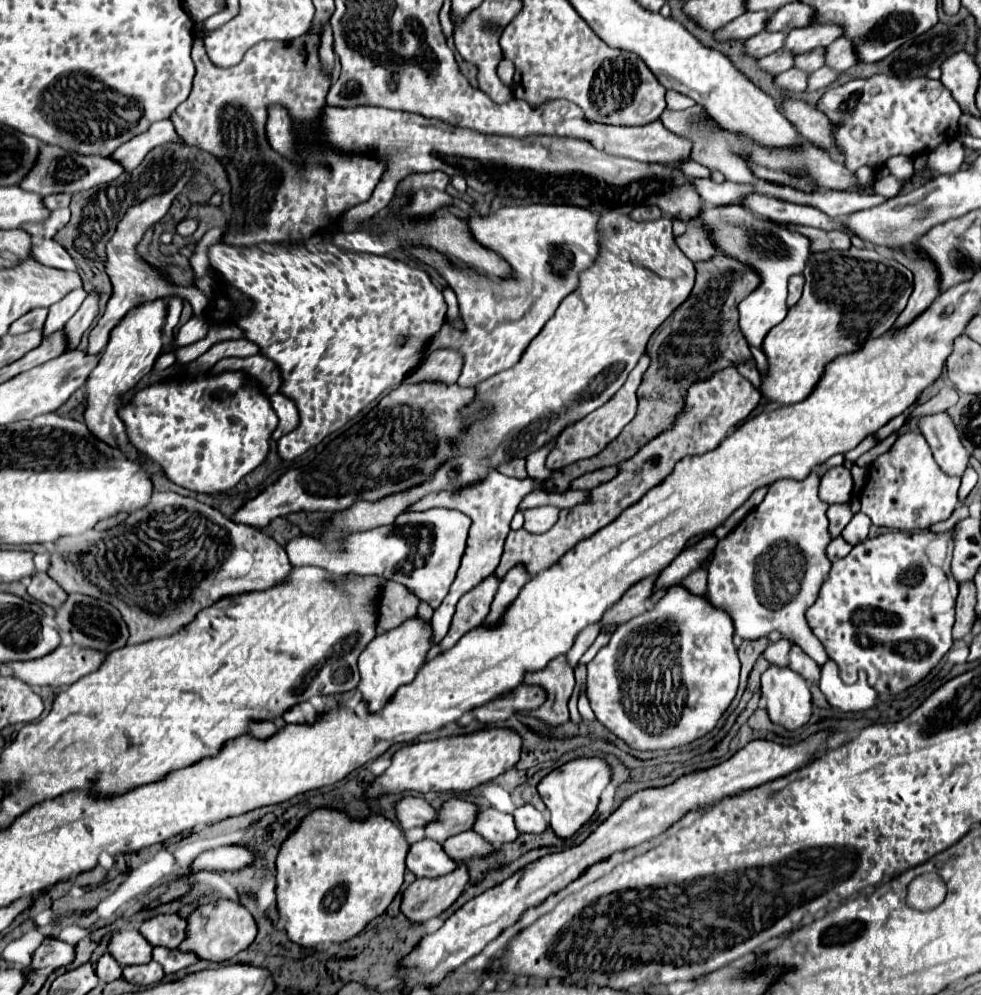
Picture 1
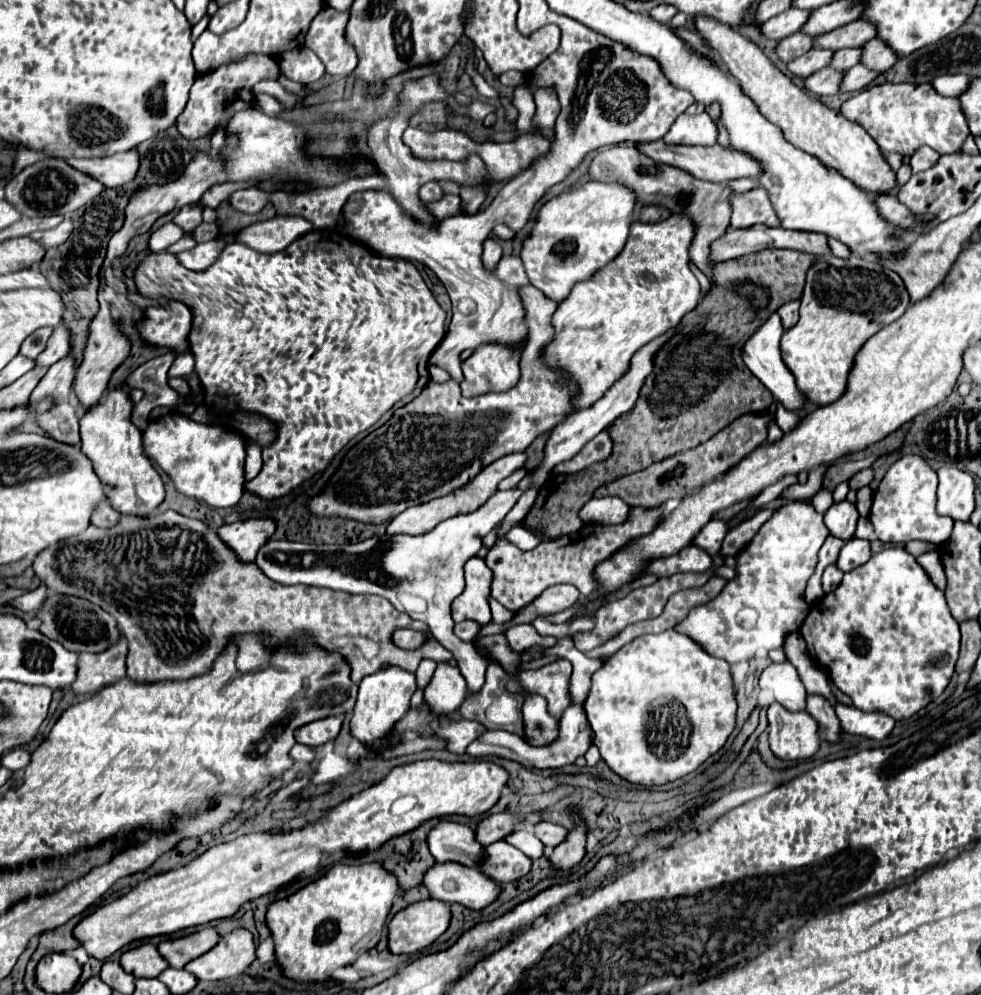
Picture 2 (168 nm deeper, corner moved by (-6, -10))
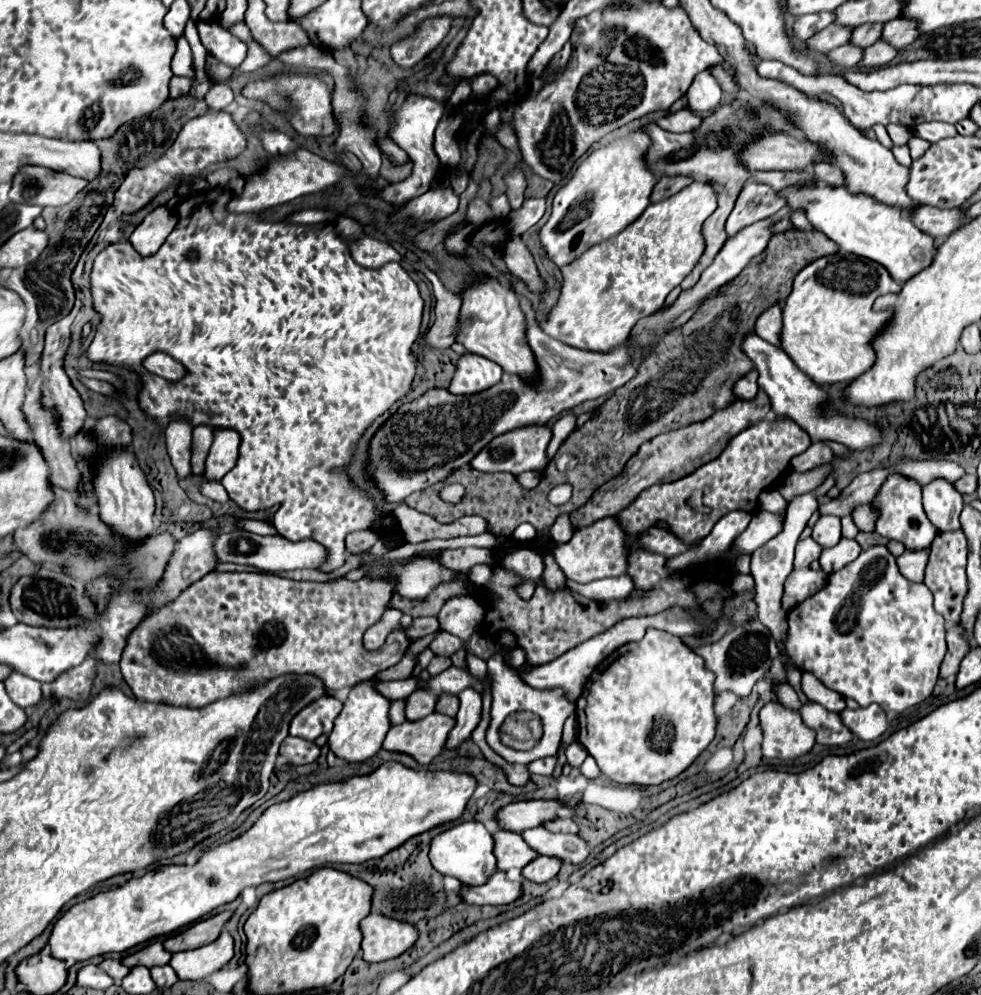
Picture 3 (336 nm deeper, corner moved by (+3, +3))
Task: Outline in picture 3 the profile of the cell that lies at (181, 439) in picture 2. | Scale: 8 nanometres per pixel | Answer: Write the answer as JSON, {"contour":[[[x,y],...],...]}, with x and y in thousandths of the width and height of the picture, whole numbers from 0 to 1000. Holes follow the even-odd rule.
{"contour":[[[206,481],[204,495],[216,504],[222,504],[222,506],[232,504],[232,495],[230,495],[228,487],[224,483],[218,483],[218,481]]]}

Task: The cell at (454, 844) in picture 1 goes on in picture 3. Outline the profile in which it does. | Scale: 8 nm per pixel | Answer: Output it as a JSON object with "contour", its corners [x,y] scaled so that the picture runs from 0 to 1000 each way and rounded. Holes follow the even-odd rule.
{"contour":[[[508,835],[504,837],[504,859],[506,859],[506,869],[510,875],[518,875],[522,871],[532,873],[538,869],[548,857],[536,849],[530,837],[522,835]]]}

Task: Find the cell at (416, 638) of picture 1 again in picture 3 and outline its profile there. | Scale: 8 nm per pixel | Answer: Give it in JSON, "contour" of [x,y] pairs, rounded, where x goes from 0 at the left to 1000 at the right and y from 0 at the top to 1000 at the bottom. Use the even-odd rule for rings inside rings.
{"contour":[[[373,682],[373,684],[363,686],[357,692],[349,715],[340,725],[340,733],[334,739],[336,753],[351,765],[373,765],[379,759],[383,759],[389,751],[389,745],[391,745],[393,737],[400,731],[398,719],[396,719],[398,705],[391,698],[387,698],[383,688],[385,688],[383,682]]]}

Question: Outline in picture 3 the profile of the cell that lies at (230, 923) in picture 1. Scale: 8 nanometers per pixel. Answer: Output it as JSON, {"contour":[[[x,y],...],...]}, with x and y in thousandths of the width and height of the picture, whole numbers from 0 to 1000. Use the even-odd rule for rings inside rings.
{"contour":[[[228,934],[224,942],[198,956],[175,958],[173,970],[183,984],[210,984],[239,962],[239,942]]]}

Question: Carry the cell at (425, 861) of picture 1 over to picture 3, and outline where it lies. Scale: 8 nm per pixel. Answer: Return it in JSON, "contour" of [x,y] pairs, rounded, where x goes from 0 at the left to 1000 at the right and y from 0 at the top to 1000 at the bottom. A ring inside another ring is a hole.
{"contour":[[[504,875],[497,885],[489,891],[477,891],[471,889],[467,899],[471,906],[481,910],[514,910],[522,908],[526,902],[530,902],[532,893],[528,885],[518,885],[512,875]]]}

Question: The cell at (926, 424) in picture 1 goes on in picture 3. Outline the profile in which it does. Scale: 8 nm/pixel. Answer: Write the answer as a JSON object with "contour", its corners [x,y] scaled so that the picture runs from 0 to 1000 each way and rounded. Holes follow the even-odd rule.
{"contour":[[[956,479],[942,487],[942,514],[956,534],[977,532],[979,514],[983,510],[981,497],[975,493],[972,485]]]}

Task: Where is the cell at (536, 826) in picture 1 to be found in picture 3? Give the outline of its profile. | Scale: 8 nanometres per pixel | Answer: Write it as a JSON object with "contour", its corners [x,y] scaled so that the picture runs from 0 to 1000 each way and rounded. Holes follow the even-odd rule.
{"contour":[[[565,823],[557,825],[555,831],[563,837],[589,837],[589,829],[583,823]]]}

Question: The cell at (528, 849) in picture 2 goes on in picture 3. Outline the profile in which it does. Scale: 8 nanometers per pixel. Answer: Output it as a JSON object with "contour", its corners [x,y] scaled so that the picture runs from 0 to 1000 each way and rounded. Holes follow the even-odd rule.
{"contour":[[[542,831],[532,837],[534,845],[548,857],[548,859],[563,859],[571,861],[573,865],[581,865],[591,869],[601,859],[597,847],[589,839],[575,839],[575,837],[561,837],[555,831]]]}

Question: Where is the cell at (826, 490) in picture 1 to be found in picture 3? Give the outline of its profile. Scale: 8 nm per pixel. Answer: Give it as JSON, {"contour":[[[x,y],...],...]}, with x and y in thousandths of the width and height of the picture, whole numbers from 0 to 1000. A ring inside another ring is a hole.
{"contour":[[[838,518],[828,534],[828,540],[842,552],[856,544],[856,520],[852,518]]]}

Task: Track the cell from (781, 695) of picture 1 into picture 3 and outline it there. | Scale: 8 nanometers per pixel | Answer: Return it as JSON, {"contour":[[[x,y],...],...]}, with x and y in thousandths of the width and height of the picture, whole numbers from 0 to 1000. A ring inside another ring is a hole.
{"contour":[[[791,705],[777,711],[775,731],[779,735],[777,759],[783,763],[809,763],[830,749],[830,737],[818,727],[815,717]]]}

